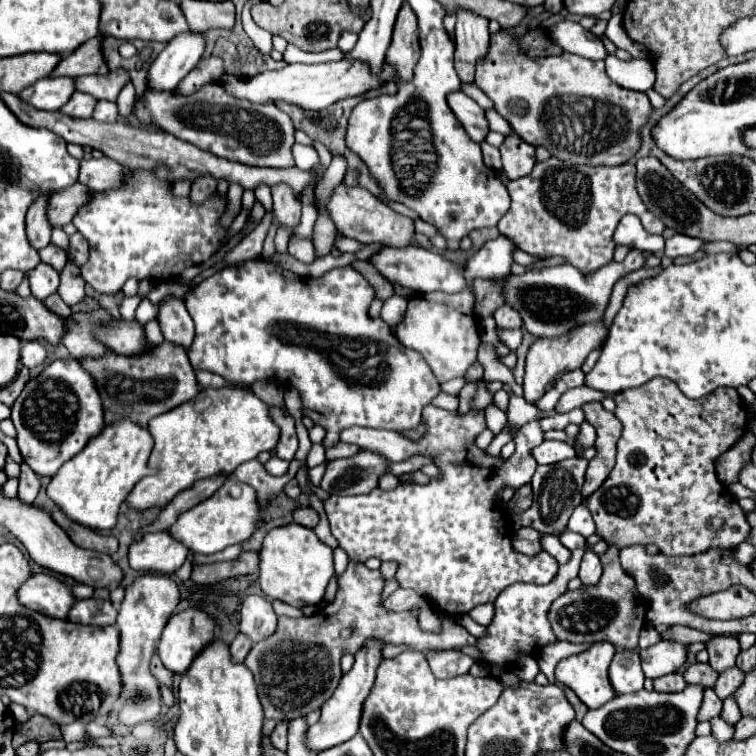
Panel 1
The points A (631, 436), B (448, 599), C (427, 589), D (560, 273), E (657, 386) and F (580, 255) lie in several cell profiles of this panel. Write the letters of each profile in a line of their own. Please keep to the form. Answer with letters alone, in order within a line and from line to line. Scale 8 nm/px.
A E
B C
D
F

